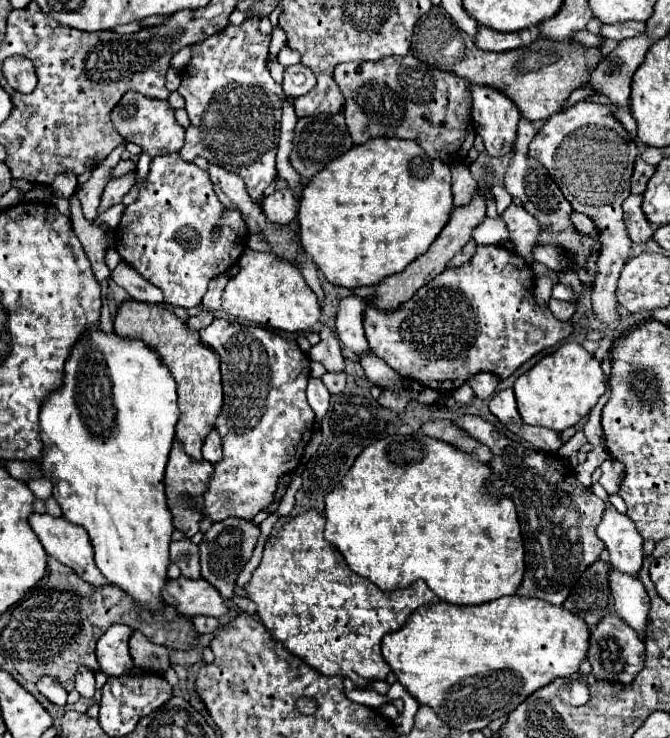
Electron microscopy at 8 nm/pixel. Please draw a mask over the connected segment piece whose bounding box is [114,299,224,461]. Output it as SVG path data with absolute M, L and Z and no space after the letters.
M128 299L120 305L114 331L118 337L138 339L146 343L150 349L154 349L164 365L170 369L174 381L178 383L178 407L180 407L180 421L176 425L176 437L182 441L184 451L192 459L202 461L202 445L206 435L214 429L214 423L218 419L218 413L222 411L224 393L222 393L222 381L220 381L220 361L218 355L200 343L200 337L196 331L188 329L188 325L178 319L168 307L164 305L152 305L152 303L140 303L134 299Z

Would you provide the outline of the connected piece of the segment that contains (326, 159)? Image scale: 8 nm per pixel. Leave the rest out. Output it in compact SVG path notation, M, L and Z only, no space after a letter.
M338 111L336 115L320 113L316 117L300 117L294 131L294 149L290 153L292 167L306 179L314 177L322 167L326 167L332 159L344 155L348 149L352 149L352 137L348 133L348 127L344 123L344 113Z

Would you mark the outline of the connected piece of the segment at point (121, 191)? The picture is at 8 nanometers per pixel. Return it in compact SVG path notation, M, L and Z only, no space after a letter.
M134 173L132 175L126 175L126 177L120 177L120 179L110 179L110 183L106 185L106 189L102 193L98 213L104 213L108 207L120 203L122 197L130 191L132 185L134 185Z

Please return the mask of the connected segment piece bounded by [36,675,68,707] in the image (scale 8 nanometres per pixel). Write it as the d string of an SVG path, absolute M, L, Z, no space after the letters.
M42 675L38 681L36 681L36 687L38 687L38 691L46 697L46 699L50 699L54 705L66 705L66 697L68 697L68 693L64 691L64 687L56 681L56 679L52 679L52 677L48 677L48 675Z

